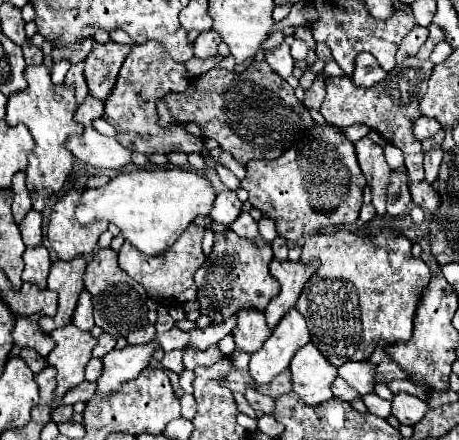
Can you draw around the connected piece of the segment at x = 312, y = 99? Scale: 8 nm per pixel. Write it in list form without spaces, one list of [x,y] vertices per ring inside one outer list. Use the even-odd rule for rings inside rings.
[[[316,76],[316,80],[312,82],[312,86],[306,90],[306,96],[304,96],[304,106],[306,108],[320,108],[324,100],[324,76]]]

